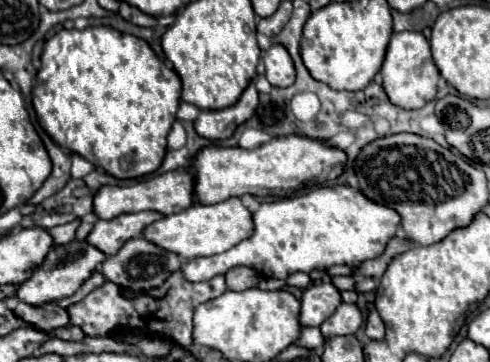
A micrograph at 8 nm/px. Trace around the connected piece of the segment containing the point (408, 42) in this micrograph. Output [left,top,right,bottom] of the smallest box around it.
[380,31,440,111]

